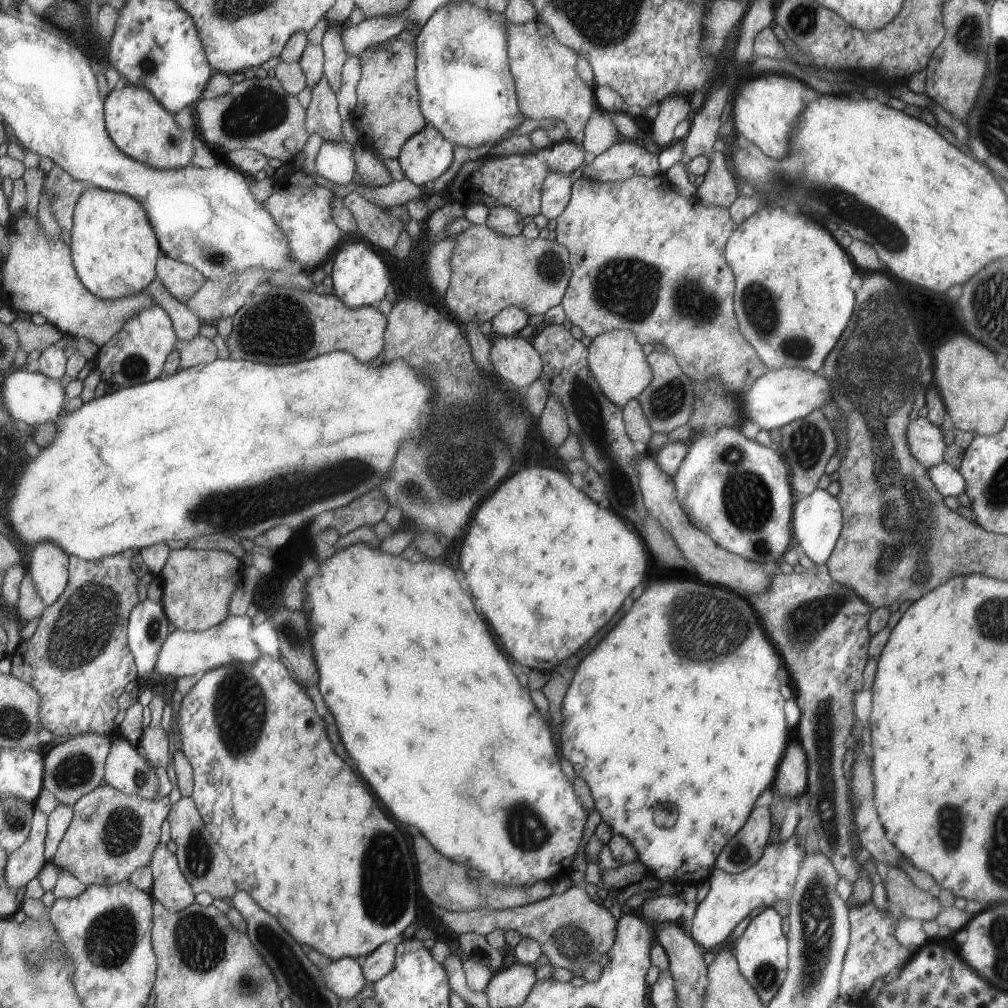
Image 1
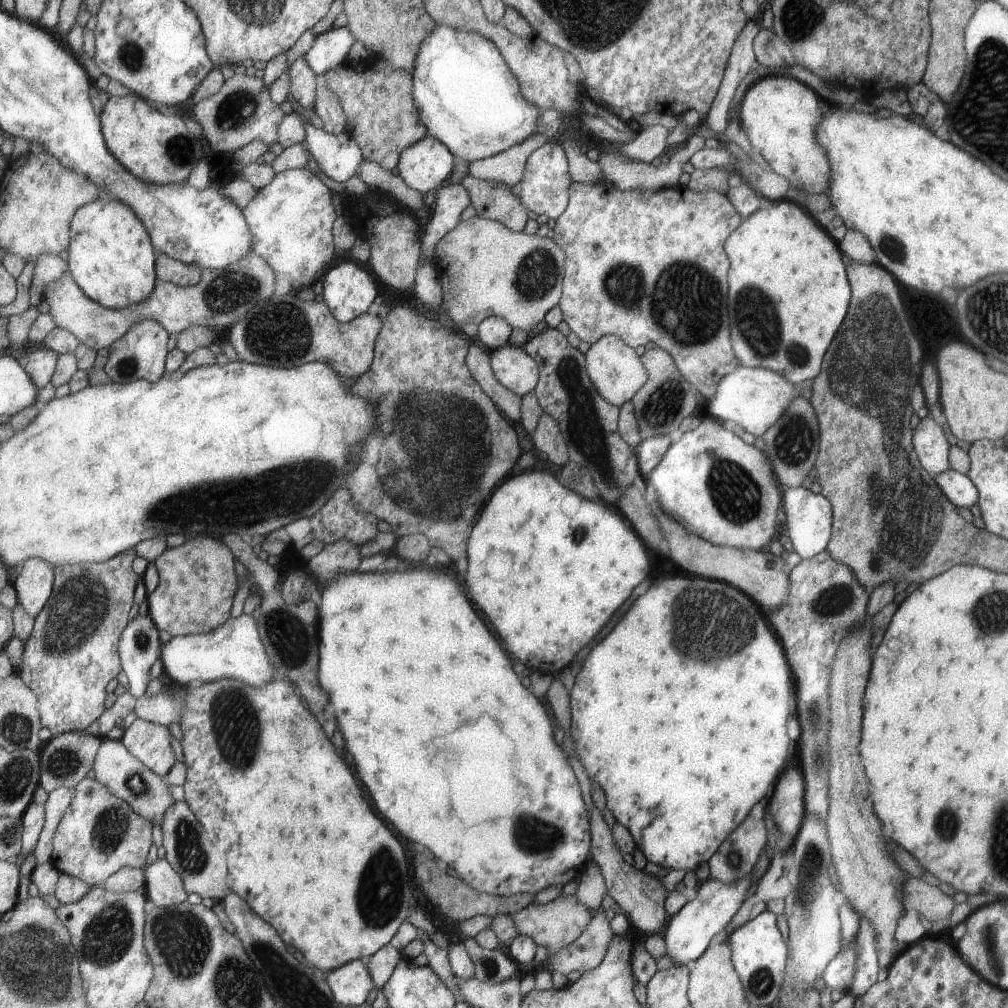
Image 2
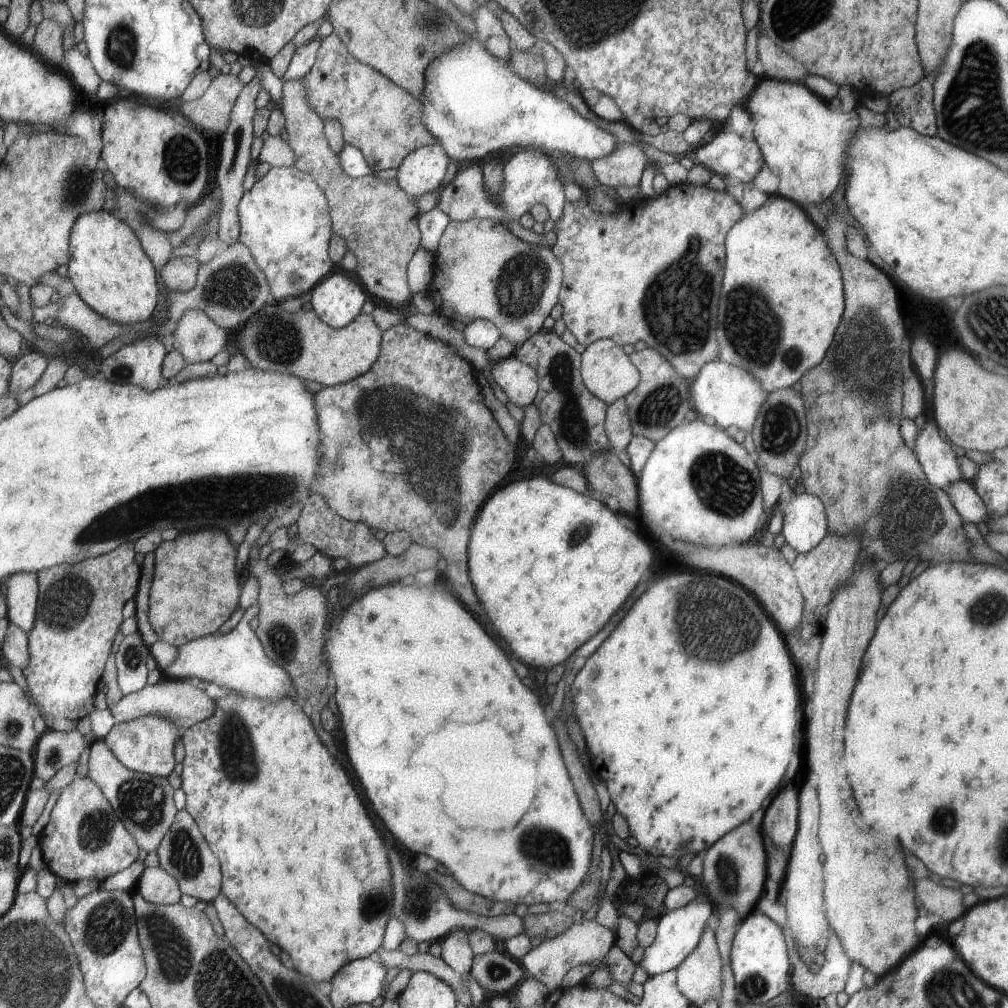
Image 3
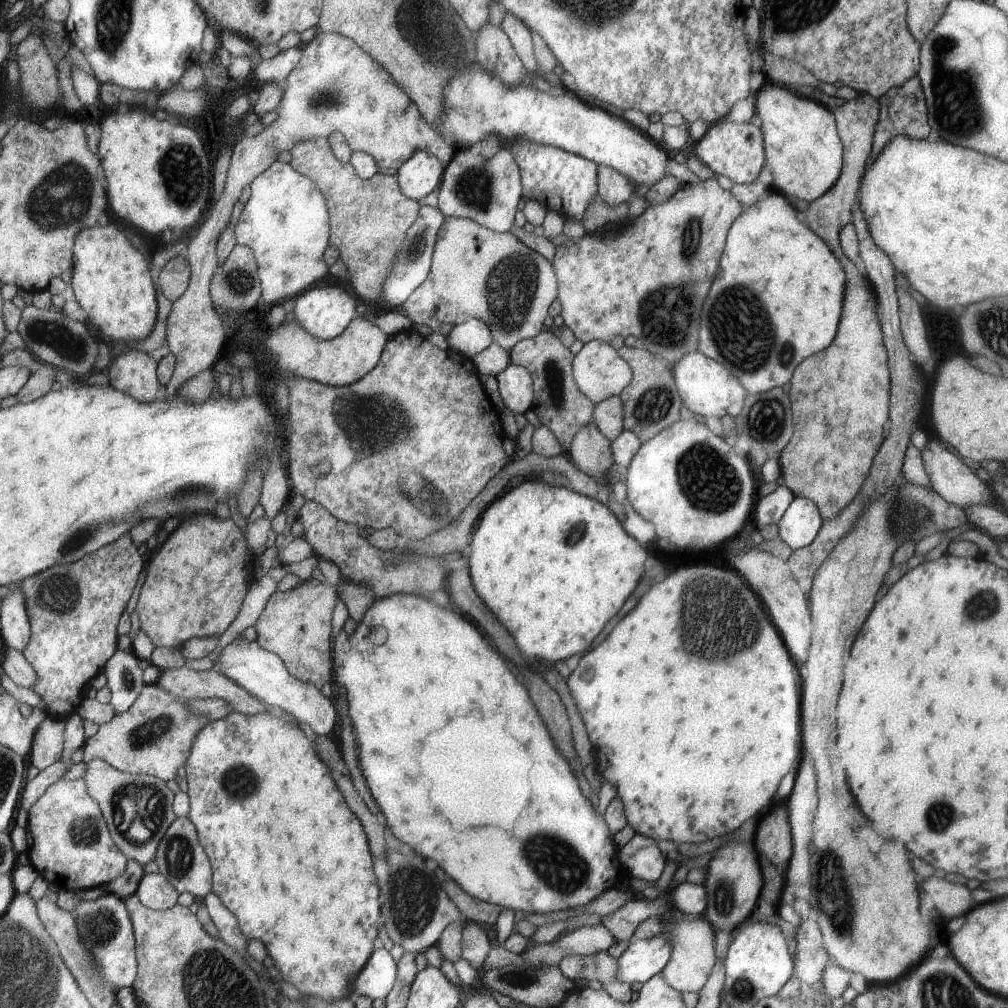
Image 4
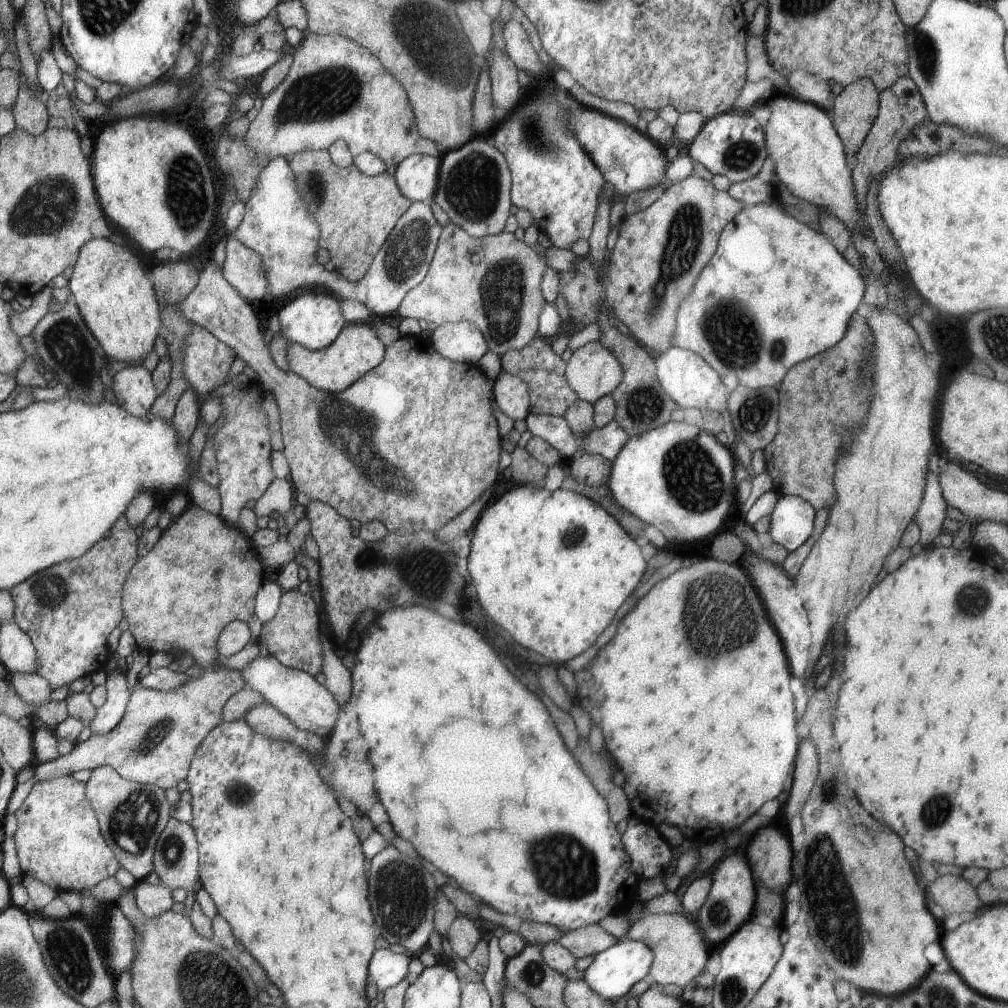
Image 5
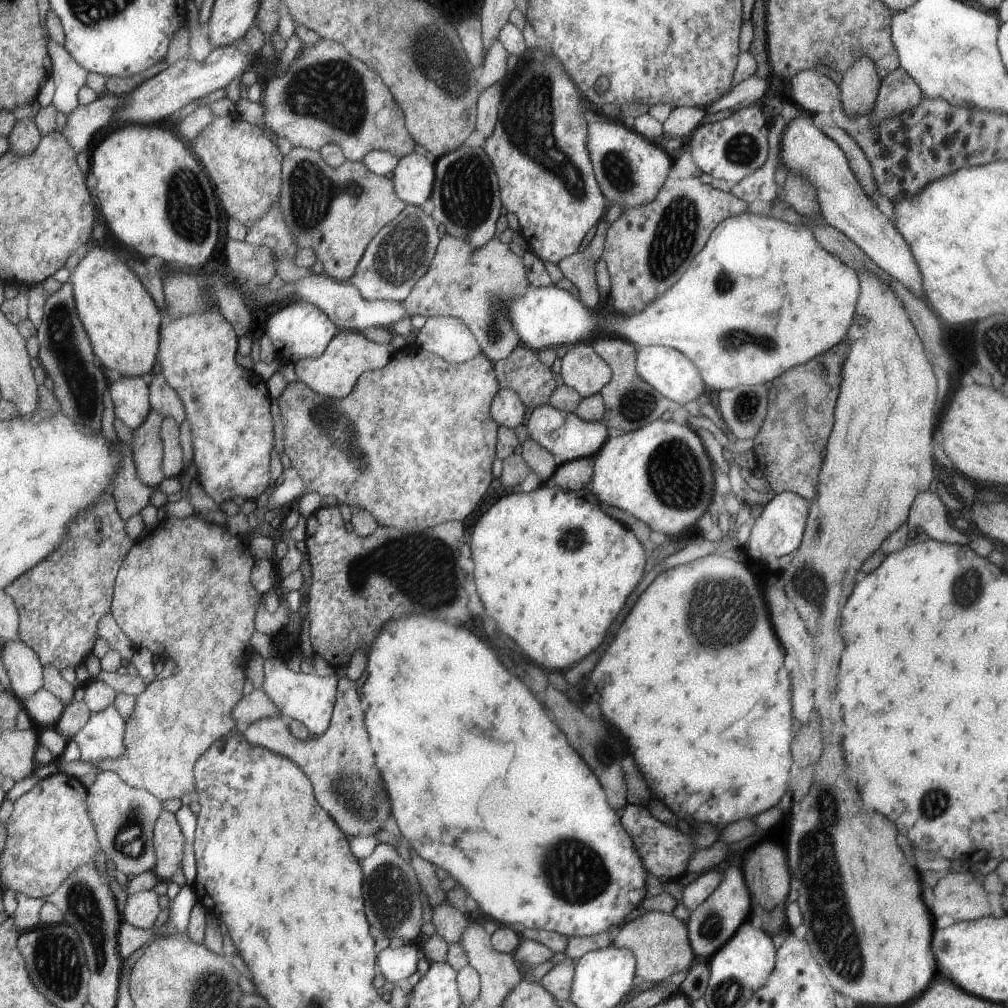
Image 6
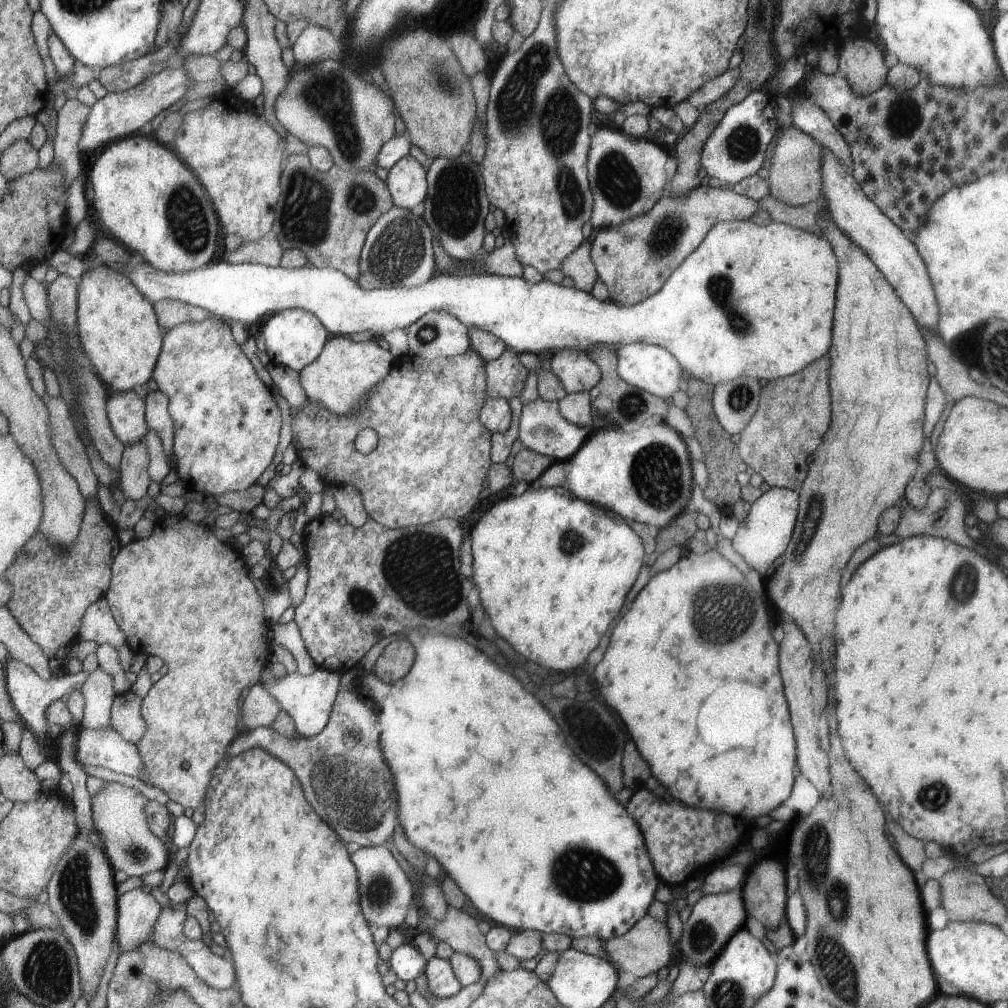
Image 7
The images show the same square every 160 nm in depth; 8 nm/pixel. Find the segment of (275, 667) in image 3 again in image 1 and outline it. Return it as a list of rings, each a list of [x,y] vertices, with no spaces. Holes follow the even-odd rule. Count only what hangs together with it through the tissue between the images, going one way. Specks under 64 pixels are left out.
[[[230,615],[223,623],[205,631],[187,632],[173,629],[163,650],[160,651],[155,672],[163,678],[172,676],[177,679],[193,676],[197,672],[207,673],[219,666],[255,664],[259,658],[262,658],[263,654],[251,636],[253,627],[253,620],[249,616]]]

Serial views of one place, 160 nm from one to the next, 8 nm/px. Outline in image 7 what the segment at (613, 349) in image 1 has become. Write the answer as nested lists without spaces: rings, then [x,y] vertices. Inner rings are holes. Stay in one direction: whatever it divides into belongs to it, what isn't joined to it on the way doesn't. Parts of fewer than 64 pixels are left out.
[[[562,349],[553,352],[550,361],[550,371],[561,381],[567,393],[589,391],[601,378],[601,369],[583,351]]]

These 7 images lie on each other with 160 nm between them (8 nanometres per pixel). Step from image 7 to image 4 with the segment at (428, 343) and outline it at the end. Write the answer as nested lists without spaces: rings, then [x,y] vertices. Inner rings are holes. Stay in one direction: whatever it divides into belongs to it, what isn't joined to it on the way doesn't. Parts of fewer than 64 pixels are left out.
[[[474,318],[453,325],[446,337],[448,348],[463,356],[473,356],[492,343],[489,327],[482,320]]]

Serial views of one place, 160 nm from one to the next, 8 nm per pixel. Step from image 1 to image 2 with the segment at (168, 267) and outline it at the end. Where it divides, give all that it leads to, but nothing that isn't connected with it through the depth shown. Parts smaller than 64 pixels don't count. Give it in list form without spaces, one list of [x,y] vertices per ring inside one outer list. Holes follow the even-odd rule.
[[[162,252],[158,256],[156,273],[159,281],[183,287],[197,286],[202,280],[202,269],[197,264],[175,260]]]

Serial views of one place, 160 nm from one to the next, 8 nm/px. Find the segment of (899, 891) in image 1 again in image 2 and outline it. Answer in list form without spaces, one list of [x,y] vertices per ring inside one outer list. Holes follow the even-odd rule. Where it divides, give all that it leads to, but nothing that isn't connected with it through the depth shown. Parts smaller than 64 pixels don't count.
[[[906,877],[903,904],[906,910],[915,910],[930,922],[947,919],[955,904],[951,896],[946,896],[935,886],[921,878]]]

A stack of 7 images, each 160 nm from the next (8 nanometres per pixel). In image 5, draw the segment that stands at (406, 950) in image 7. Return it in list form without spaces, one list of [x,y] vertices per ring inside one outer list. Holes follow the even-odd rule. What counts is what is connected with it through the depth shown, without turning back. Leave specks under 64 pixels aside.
[[[388,948],[376,950],[369,962],[367,982],[384,991],[406,975],[410,959],[408,953],[396,954]]]

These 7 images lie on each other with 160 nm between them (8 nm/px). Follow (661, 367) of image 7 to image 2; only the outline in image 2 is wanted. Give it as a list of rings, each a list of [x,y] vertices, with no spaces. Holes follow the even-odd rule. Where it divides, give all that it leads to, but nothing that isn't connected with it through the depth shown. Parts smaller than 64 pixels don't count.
[[[740,367],[727,372],[715,386],[714,396],[702,401],[703,413],[719,422],[731,421],[743,431],[758,437],[776,423],[798,395],[798,388],[785,377],[765,368]]]

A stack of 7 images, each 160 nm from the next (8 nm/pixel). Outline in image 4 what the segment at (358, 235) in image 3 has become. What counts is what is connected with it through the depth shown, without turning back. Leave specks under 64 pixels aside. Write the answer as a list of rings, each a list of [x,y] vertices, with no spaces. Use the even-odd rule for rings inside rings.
[[[326,138],[302,140],[292,148],[291,152],[291,166],[294,166],[297,171],[305,176],[310,176],[323,191],[326,207],[330,212],[330,243],[337,248],[340,259],[346,266],[347,278],[351,288],[363,300],[379,303],[380,292],[382,291],[382,284],[386,279],[386,274],[390,271],[394,258],[401,250],[402,240],[406,238],[406,232],[409,231],[414,220],[418,218],[421,204],[407,197],[401,191],[396,175],[375,173],[372,177],[366,179],[359,178],[349,162],[342,163],[334,157]]]

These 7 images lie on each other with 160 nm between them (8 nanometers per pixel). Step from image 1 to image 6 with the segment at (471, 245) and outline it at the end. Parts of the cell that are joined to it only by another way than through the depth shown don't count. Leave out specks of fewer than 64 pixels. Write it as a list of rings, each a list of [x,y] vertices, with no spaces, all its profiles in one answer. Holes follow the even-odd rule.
[[[446,232],[439,239],[429,270],[414,284],[402,304],[409,316],[461,319],[474,334],[483,354],[495,362],[505,359],[521,344],[508,319],[507,302],[510,297],[522,295],[527,286],[522,258],[511,252],[507,243],[501,243],[497,236],[481,247],[473,248],[467,241]]]

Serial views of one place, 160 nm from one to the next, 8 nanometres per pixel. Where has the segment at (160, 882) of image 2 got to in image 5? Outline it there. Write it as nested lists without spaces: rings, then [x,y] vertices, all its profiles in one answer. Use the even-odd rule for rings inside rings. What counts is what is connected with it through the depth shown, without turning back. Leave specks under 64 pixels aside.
[[[141,880],[133,889],[139,908],[148,917],[153,918],[162,915],[165,911],[171,911],[175,904],[173,889],[167,885],[153,885]]]

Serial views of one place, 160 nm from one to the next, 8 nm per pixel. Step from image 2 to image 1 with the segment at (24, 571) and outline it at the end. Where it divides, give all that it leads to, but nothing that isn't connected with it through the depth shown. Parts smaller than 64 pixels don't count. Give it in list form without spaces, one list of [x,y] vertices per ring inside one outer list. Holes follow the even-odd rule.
[[[55,542],[34,546],[26,572],[31,572],[35,588],[46,607],[57,602],[70,583],[70,556]]]

